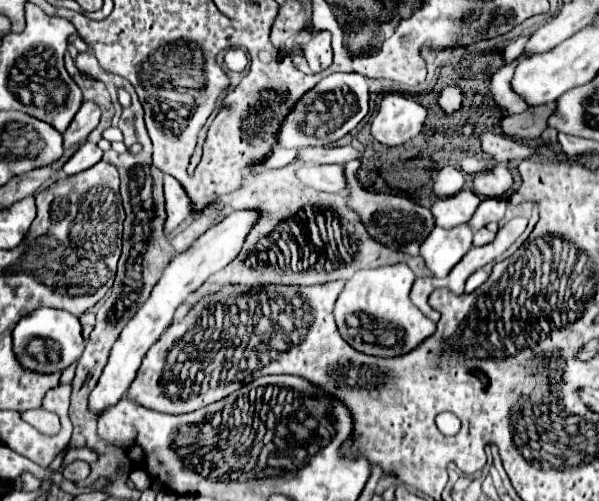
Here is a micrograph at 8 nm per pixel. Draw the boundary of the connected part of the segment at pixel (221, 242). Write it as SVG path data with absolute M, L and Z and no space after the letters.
M253 208L253 210L237 210L231 212L229 216L225 216L221 222L217 222L215 226L211 226L207 232L203 232L185 252L181 252L179 256L175 256L167 268L163 270L161 280L155 284L151 296L143 302L143 306L137 310L137 314L129 320L129 324L121 330L117 342L111 348L111 356L109 362L95 386L95 390L89 396L89 408L99 416L107 406L113 406L121 400L121 396L127 392L127 388L131 386L143 356L147 354L147 350L157 342L157 338L163 334L163 330L171 324L175 310L189 298L189 294L193 294L197 288L203 286L203 282L213 276L215 272L223 270L231 258L235 258L241 252L241 246L249 234L249 230L253 230L255 222L263 216L263 210Z

